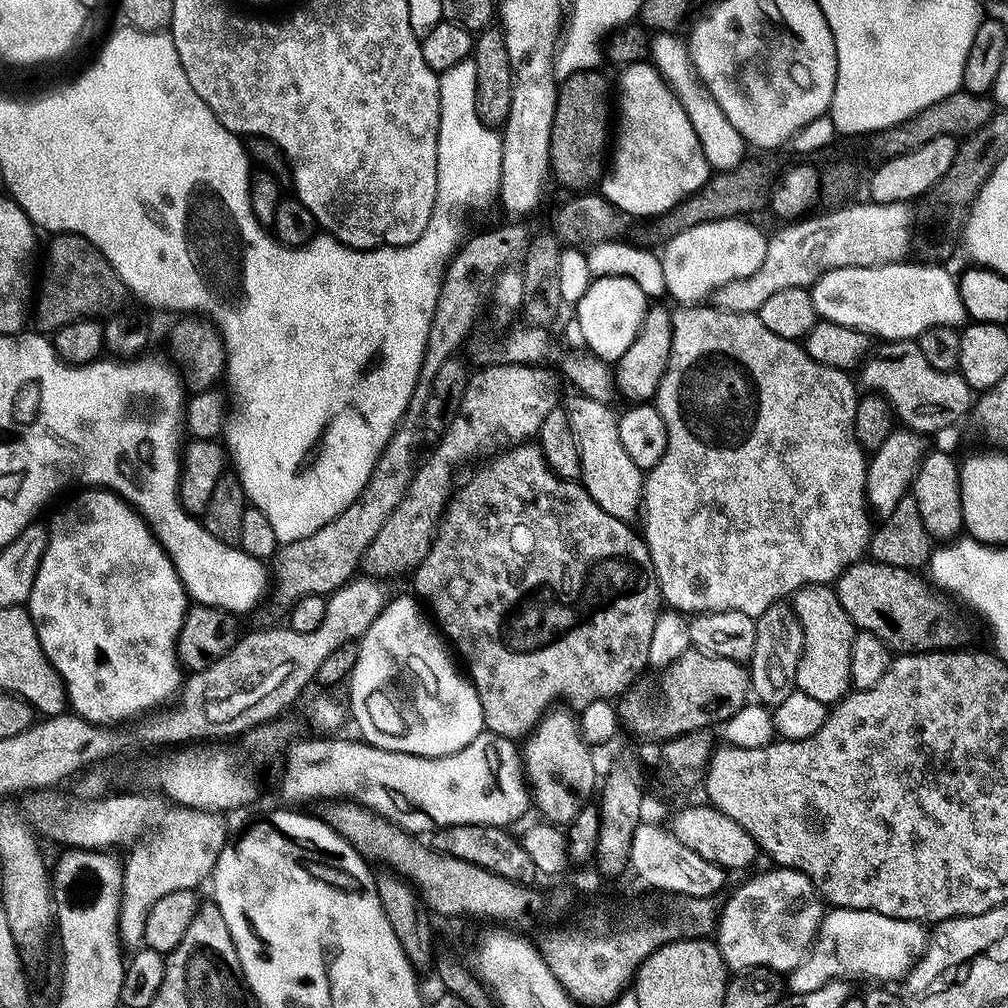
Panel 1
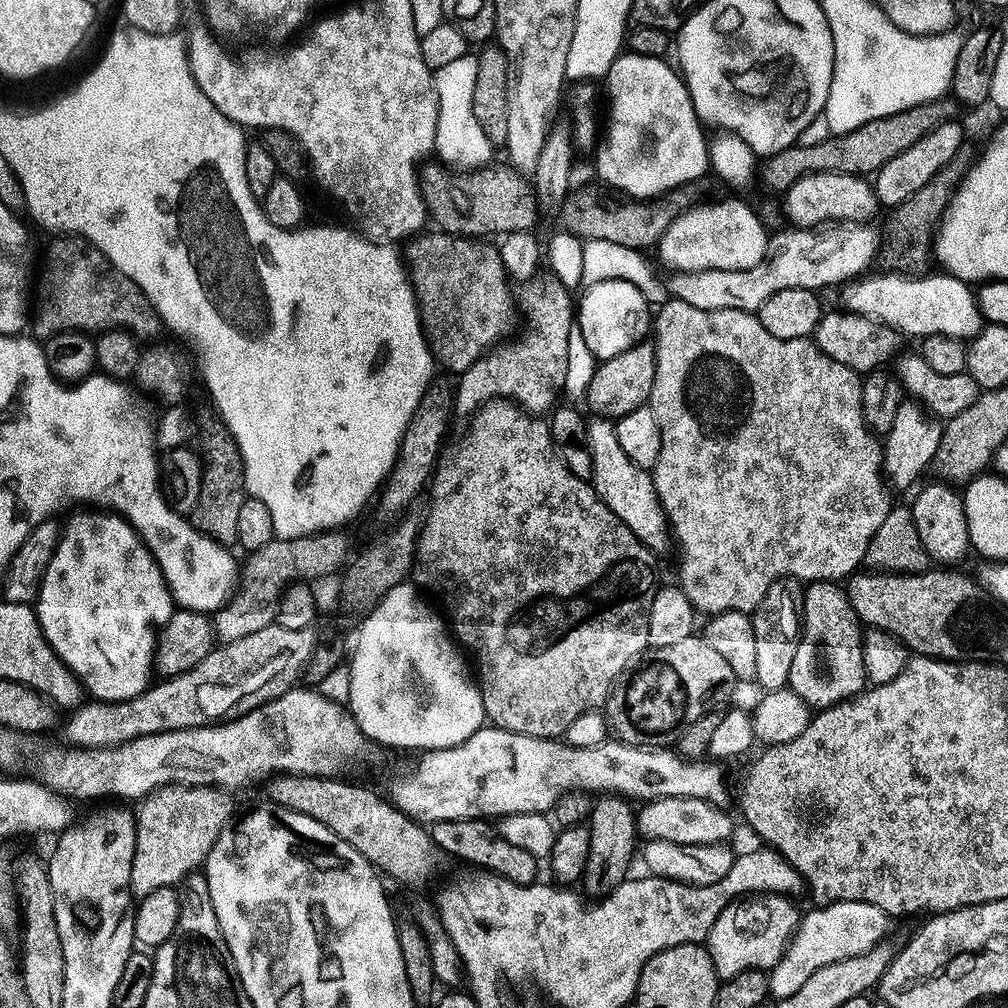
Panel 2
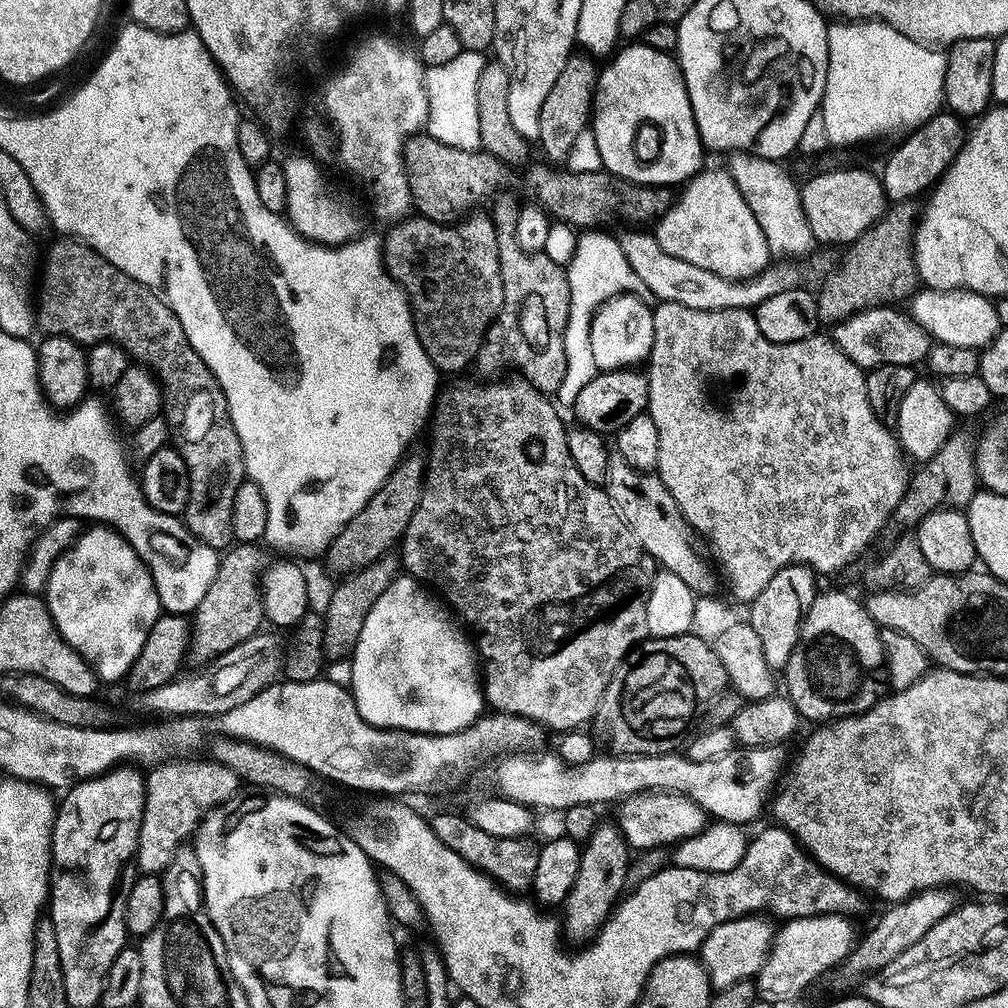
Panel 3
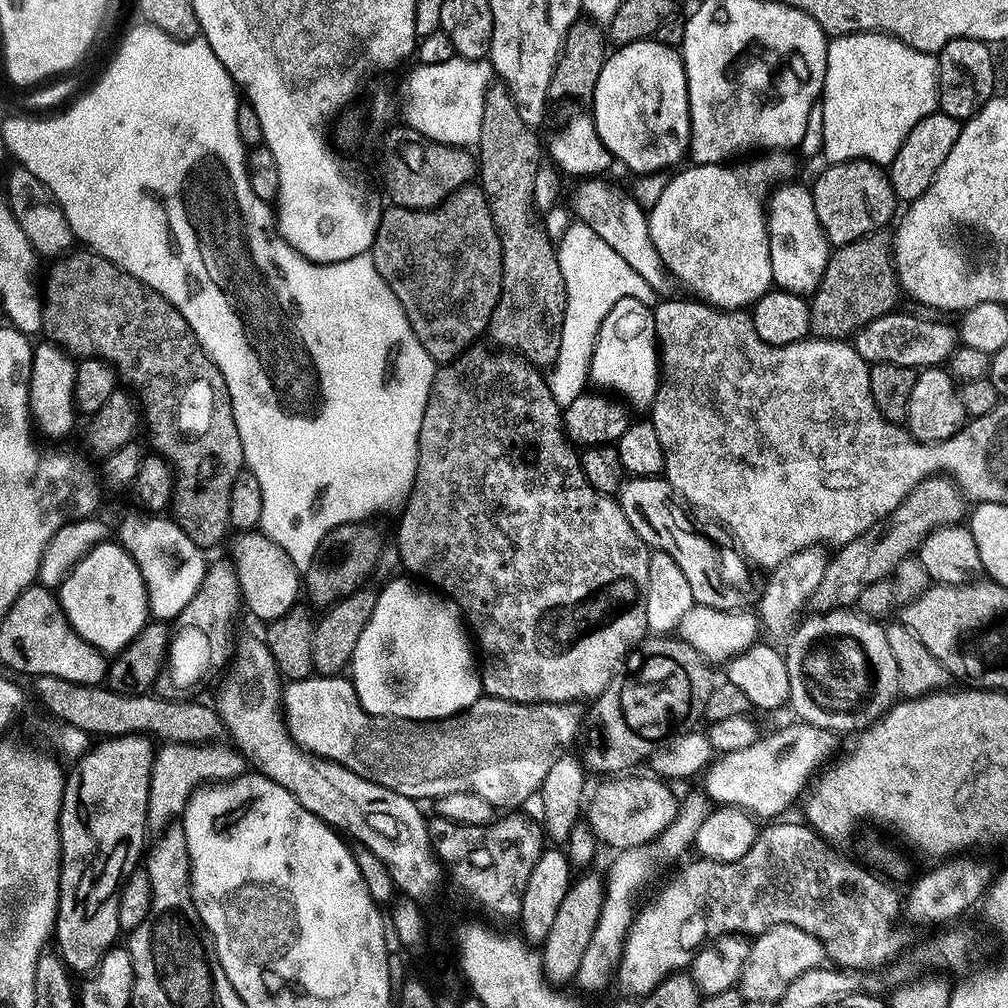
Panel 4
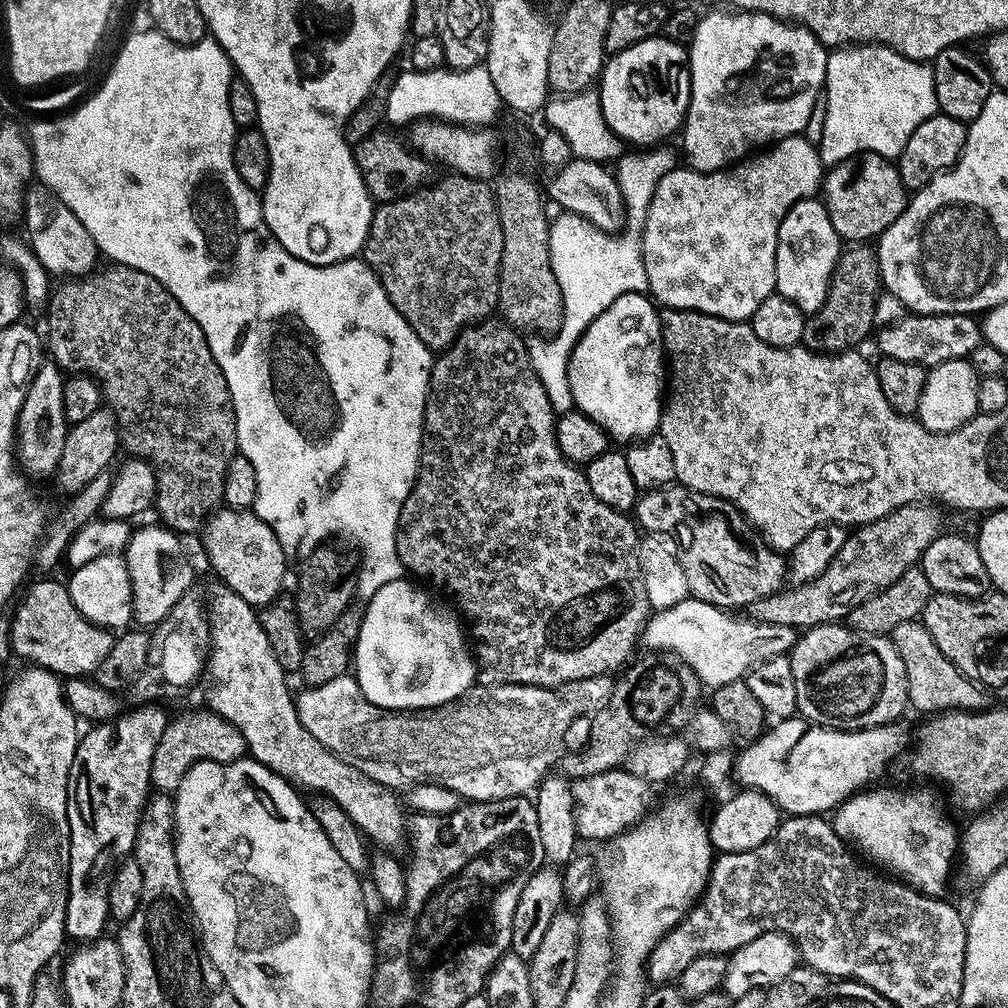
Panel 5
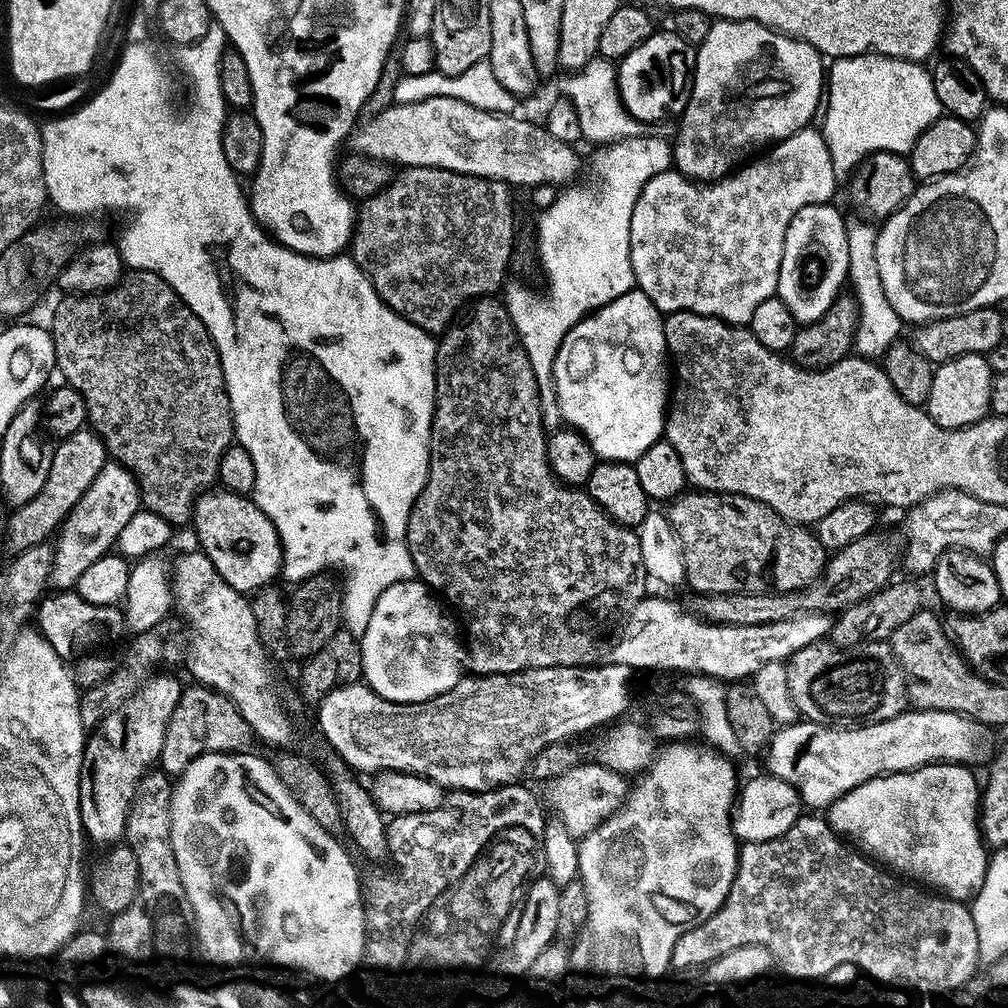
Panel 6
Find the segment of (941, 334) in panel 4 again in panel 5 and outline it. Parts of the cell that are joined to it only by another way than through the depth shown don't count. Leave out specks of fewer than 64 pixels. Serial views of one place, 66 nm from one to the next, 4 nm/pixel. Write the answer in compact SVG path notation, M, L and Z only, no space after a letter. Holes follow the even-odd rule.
M955 312L954 314L905 315L905 320L892 324L876 340L876 348L881 357L889 356L904 362L914 362L925 366L935 366L951 360L971 357L972 352L982 342L982 324L975 315Z

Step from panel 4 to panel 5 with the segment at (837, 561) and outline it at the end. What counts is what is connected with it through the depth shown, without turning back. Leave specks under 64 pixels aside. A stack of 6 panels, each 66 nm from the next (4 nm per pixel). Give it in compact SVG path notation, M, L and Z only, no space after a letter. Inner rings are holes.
M936 502L903 504L874 522L859 525L855 529L856 536L849 540L847 537L841 543L838 554L834 554L830 566L826 566L821 576L805 584L785 587L766 598L758 598L758 602L747 608L747 615L760 623L781 624L799 630L819 624L835 625L835 620L850 615L852 611L855 613L869 600L883 594L891 584L896 584L906 570L919 565L926 546L945 531L943 510Z

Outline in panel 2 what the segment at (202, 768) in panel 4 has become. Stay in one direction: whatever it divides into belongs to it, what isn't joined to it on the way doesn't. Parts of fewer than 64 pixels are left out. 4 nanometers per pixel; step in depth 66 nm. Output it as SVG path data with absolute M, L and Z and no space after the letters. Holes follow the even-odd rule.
M167 784L164 788L155 788L139 801L140 812L136 818L136 849L134 866L130 870L132 895L139 898L159 888L171 888L179 885L184 877L197 871L210 854L214 842L220 837L223 828L227 828L232 816L232 800L227 791L215 786L193 786L191 784Z

